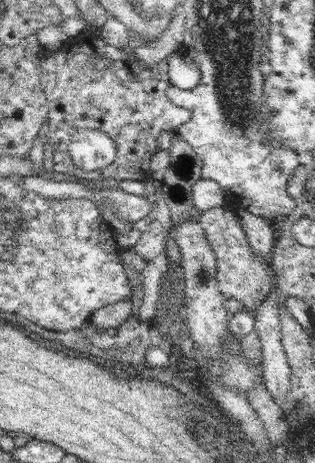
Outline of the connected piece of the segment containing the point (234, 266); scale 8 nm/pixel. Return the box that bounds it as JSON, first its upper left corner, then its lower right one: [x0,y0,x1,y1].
[198,200,272,311]

